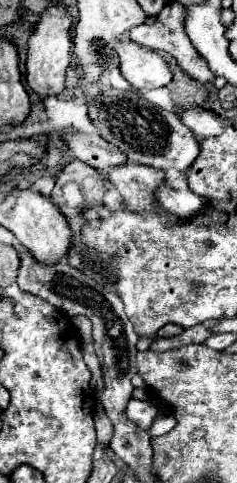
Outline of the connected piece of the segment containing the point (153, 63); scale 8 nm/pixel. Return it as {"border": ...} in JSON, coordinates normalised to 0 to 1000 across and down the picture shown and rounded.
{"border":[[[506,81],[506,89],[489,89],[489,110],[506,118],[506,147],[557,180],[650,184],[726,168],[709,130],[658,106],[557,81]]]}

